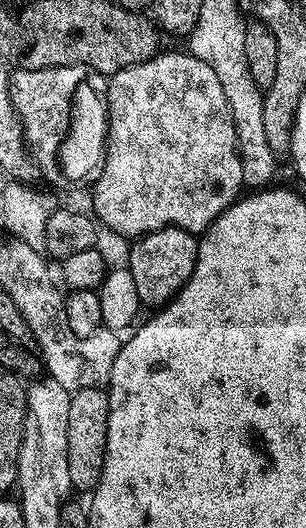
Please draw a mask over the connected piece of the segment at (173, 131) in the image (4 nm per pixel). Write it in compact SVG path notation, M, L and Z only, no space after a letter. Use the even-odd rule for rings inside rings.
M182 51L182 53L161 53L151 55L143 63L135 63L131 67L127 67L123 71L112 74L107 81L107 140L105 143L105 165L101 169L101 174L97 180L97 184L92 186L91 194L93 193L93 209L96 220L100 222L102 226L105 225L113 233L118 233L121 237L129 237L128 239L136 239L144 237L147 233L154 233L157 229L164 229L166 225L174 225L176 229L185 229L188 233L194 235L200 235L208 229L209 224L212 223L215 218L221 214L224 209L229 208L234 201L238 200L242 196L243 186L245 180L243 179L243 167L241 166L241 156L237 154L237 136L235 135L235 123L231 119L231 111L229 110L229 104L227 103L227 95L223 95L223 83L219 83L219 78L215 76L215 71L207 62L201 61L198 57L190 55L188 52Z

